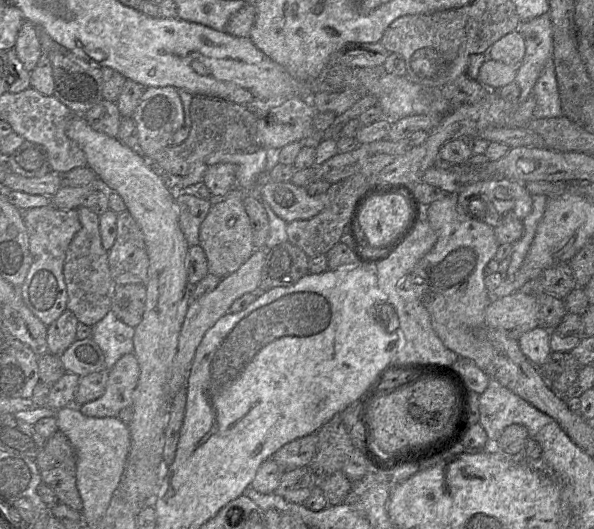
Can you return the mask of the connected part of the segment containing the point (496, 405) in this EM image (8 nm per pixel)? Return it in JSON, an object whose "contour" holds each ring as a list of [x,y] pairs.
{"contour":[[[490,379],[486,390],[479,396],[479,424],[489,440],[497,441],[503,430],[512,424],[524,425],[531,438],[543,426],[554,421],[547,414],[523,400],[497,380]]]}

